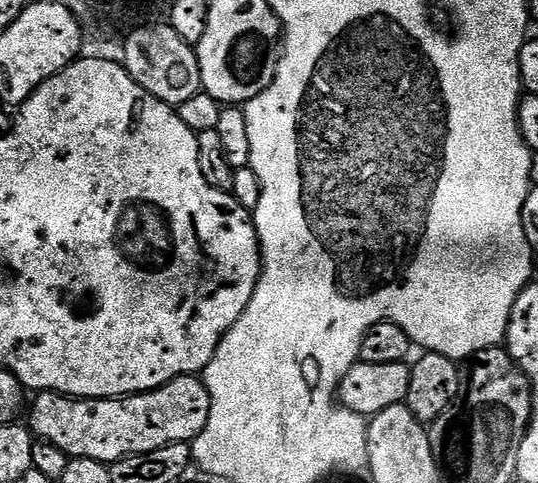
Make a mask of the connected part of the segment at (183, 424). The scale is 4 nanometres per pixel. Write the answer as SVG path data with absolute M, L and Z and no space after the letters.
M194 376L176 378L156 390L117 400L83 400L53 392L42 392L35 398L29 425L41 441L52 443L70 458L91 458L107 464L136 454L151 454L174 442L189 443L201 434L210 418L210 394L205 381Z

